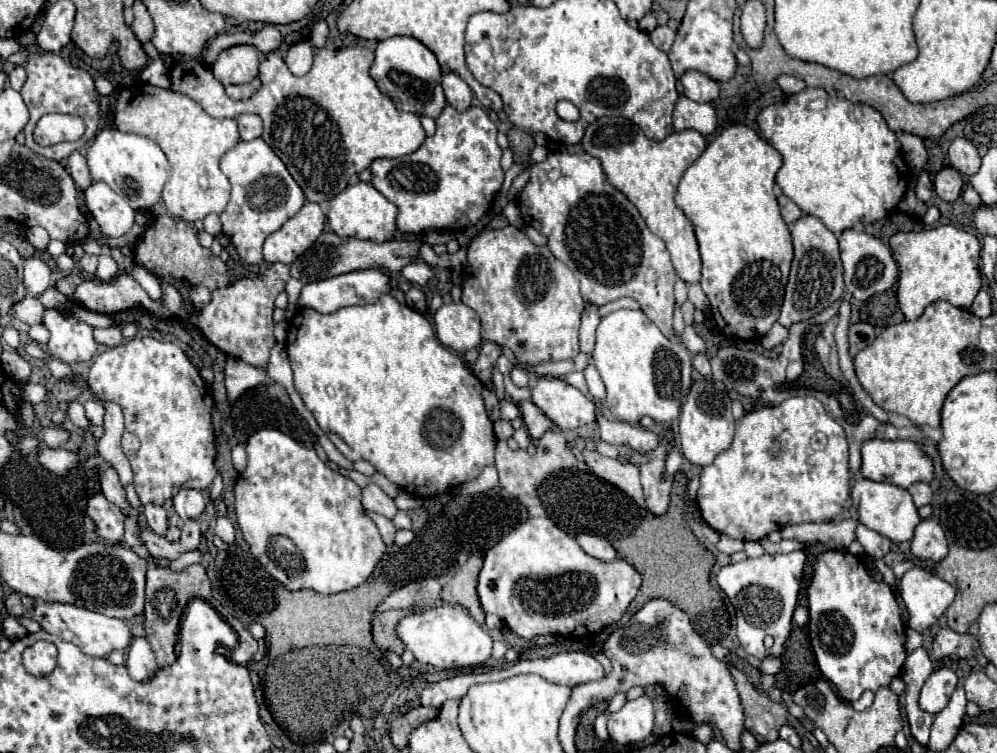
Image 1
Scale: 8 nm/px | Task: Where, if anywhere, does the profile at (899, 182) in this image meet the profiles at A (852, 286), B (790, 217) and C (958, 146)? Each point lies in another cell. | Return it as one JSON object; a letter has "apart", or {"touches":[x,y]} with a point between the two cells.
{"A":{"touches":[846,229]},"B":{"touches":[792,201]},"C":"apart"}

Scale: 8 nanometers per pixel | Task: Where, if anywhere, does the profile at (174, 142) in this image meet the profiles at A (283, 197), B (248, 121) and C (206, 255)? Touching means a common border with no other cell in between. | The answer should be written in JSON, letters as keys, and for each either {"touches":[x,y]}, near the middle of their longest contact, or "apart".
{"A":{"touches":[226,175]},"B":{"touches":[237,128]},"C":{"touches":[178,218]}}

